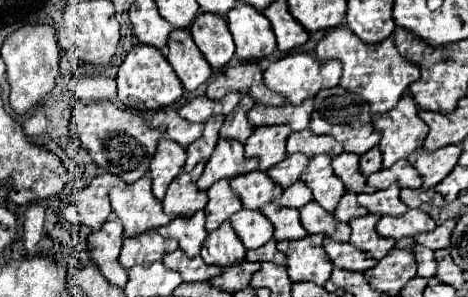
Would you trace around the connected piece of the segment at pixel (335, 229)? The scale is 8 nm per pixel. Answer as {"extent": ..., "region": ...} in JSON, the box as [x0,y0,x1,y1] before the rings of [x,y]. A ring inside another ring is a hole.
{"extent":[301,200,351,242],"region":[[[315,200],[305,204],[301,210],[301,224],[309,234],[323,232],[329,238],[337,238],[341,242],[347,242],[351,236],[351,226],[337,222],[331,212],[325,212],[321,206],[317,206]]]}

